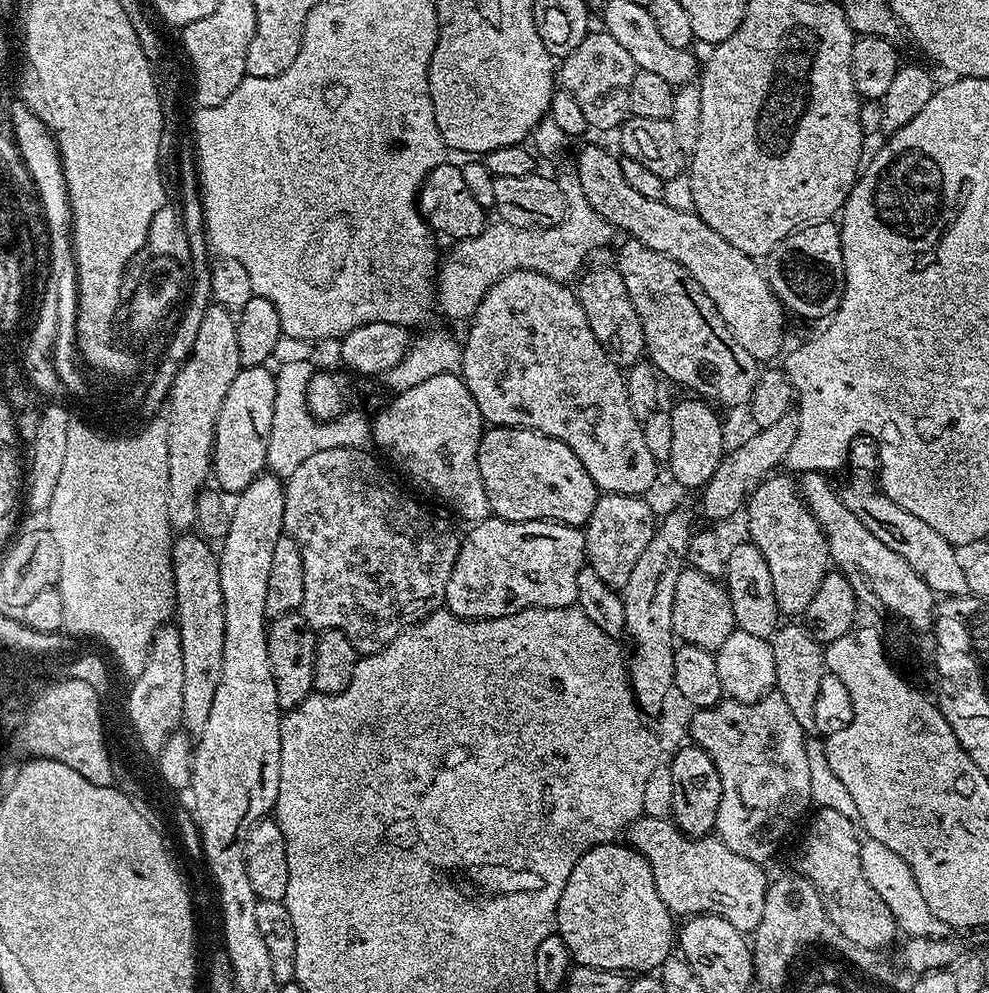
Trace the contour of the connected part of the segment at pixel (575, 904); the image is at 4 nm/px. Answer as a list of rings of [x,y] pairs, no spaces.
[[[609,842],[594,845],[570,870],[562,898],[558,898],[556,932],[577,964],[648,974],[673,955],[678,932],[672,920],[674,913],[658,895],[648,859],[627,843]]]

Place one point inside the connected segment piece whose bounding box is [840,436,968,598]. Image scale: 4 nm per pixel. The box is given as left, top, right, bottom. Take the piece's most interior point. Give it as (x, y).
(934, 560)

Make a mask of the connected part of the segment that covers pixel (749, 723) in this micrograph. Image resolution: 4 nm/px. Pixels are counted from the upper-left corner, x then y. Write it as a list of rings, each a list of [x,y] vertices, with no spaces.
[[[778,691],[767,692],[758,702],[747,704],[738,700],[721,698],[709,708],[697,708],[692,713],[689,724],[691,743],[697,744],[718,766],[718,778],[722,782],[722,802],[718,802],[718,818],[715,835],[734,854],[750,858],[750,862],[761,866],[780,848],[780,843],[788,836],[788,831],[805,819],[804,811],[813,807],[810,794],[810,761],[806,758],[804,742],[806,729],[794,718],[786,698]]]

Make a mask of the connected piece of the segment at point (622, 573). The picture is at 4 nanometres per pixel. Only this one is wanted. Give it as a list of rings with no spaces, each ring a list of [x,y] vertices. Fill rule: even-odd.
[[[605,492],[597,495],[594,514],[590,514],[587,524],[583,525],[584,555],[587,567],[602,578],[610,587],[622,590],[642,550],[650,542],[650,538],[656,533],[658,516],[652,513],[652,508],[647,504],[644,496],[627,496],[626,494],[614,494]]]

